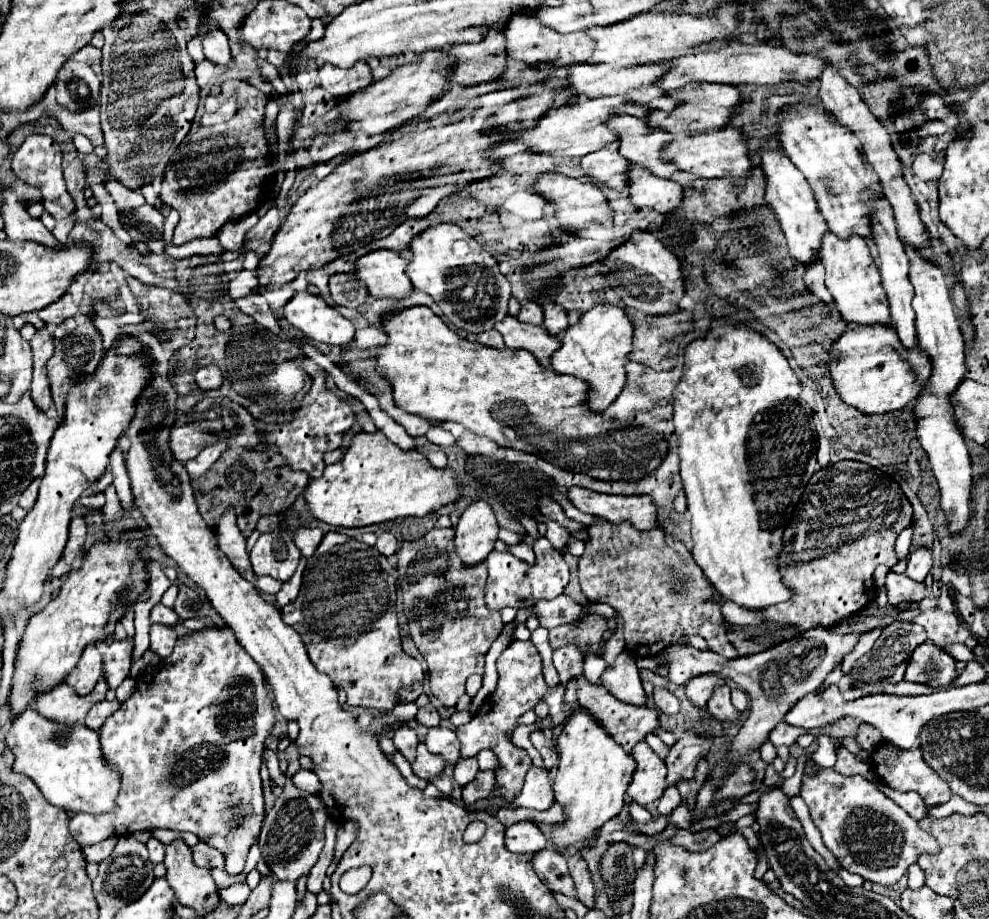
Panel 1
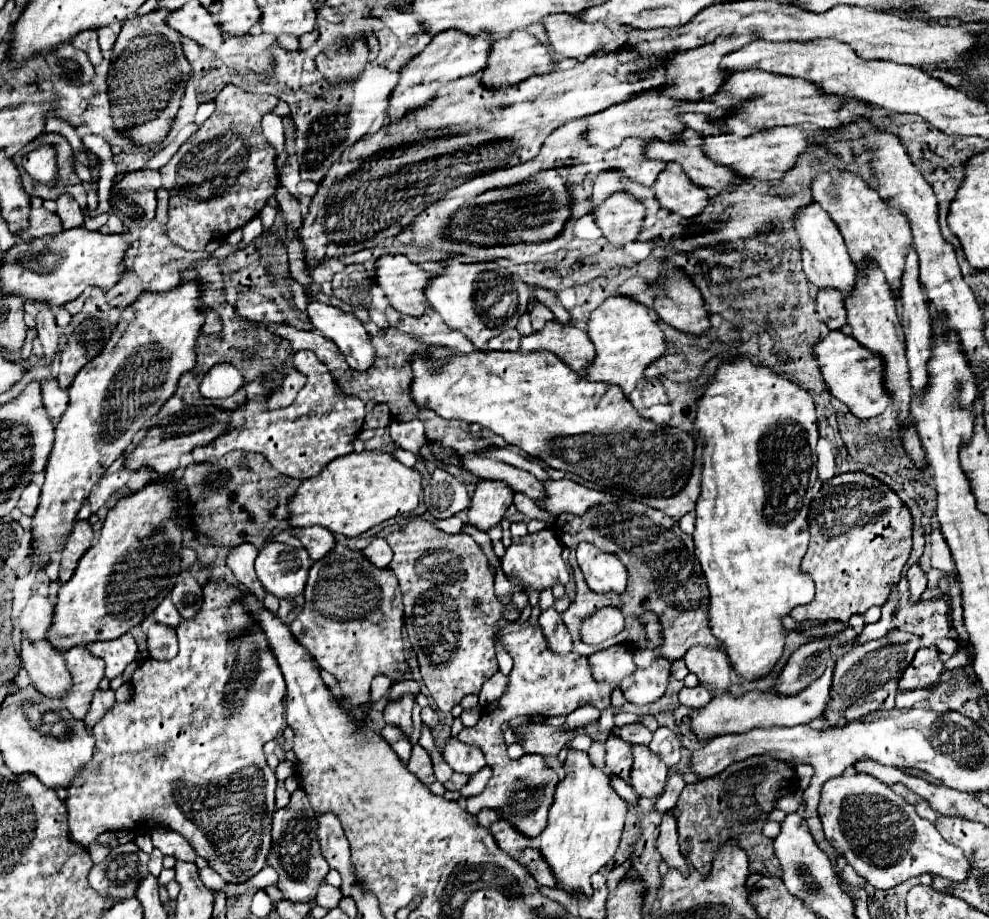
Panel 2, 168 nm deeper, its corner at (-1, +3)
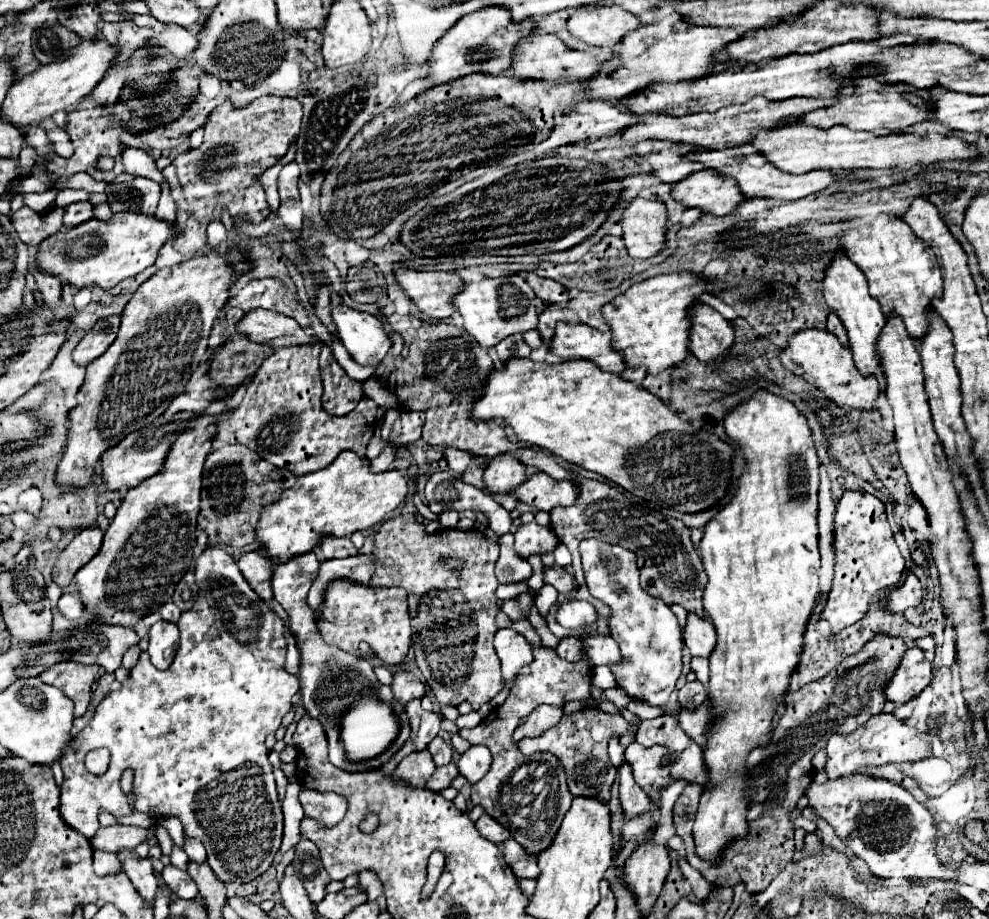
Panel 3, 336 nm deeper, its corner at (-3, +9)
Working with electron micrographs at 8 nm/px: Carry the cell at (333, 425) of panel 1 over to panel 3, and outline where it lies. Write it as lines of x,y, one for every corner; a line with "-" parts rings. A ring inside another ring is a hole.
317,339
307,345
275,349
255,373
241,405
221,417
213,447
219,449
223,443
247,445
253,451
261,451
261,459
297,477
329,467
341,451
353,451
365,459
367,443
375,433
379,405
363,397
349,415
329,415
321,407
319,349
321,343

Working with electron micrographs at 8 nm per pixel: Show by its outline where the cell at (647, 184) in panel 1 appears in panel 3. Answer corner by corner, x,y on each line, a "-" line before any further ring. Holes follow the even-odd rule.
715,169
693,173
675,183
673,197
685,207
697,207
719,217
733,213
735,207
747,199
735,179
729,179

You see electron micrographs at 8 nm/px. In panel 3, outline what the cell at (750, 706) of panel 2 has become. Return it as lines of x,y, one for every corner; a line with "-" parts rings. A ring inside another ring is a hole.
703,703
701,707
697,707
697,709
693,709
693,711
689,711
689,709
681,709
679,713
677,713
677,721
679,721
679,725
681,725
681,729
697,743
697,745
705,745
705,735
703,735
703,731
705,731
705,727
709,725
709,703

